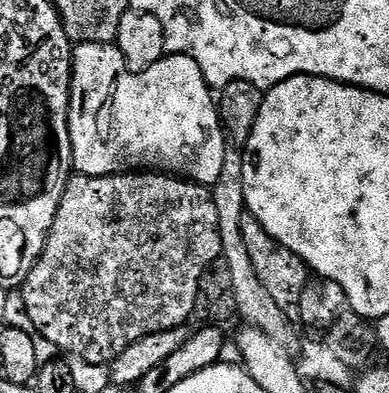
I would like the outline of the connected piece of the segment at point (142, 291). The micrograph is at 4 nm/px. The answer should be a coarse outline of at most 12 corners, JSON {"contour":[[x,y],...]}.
{"contour":[[77,173],[22,284],[92,365],[185,325],[213,191]]}

